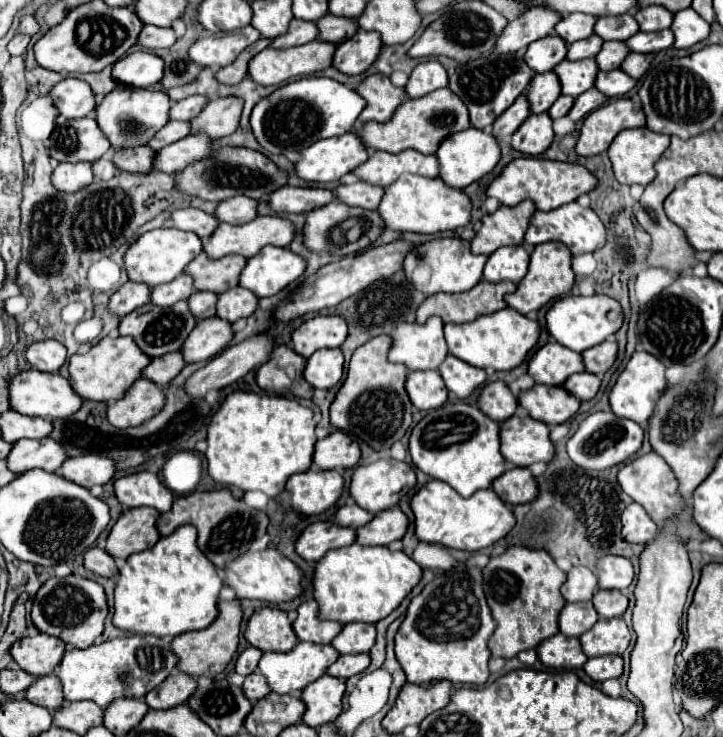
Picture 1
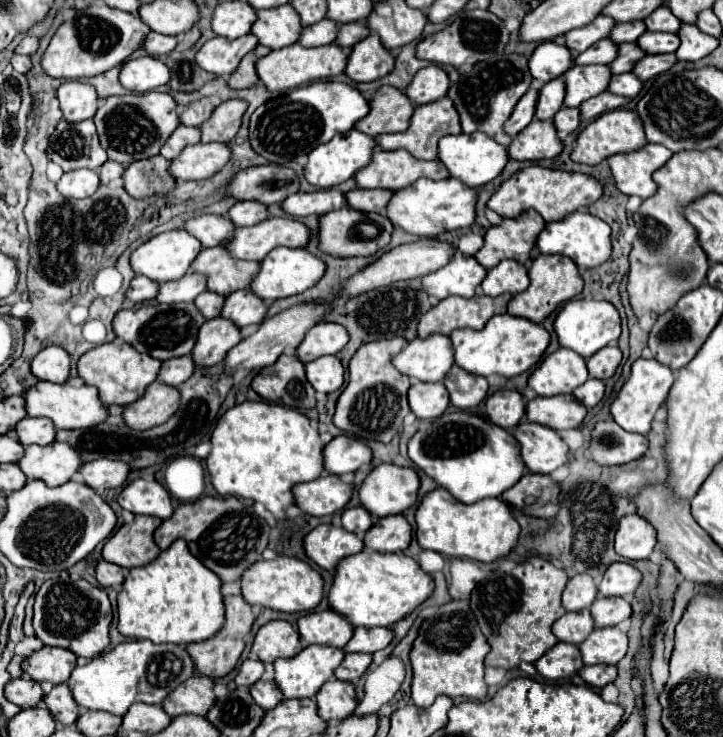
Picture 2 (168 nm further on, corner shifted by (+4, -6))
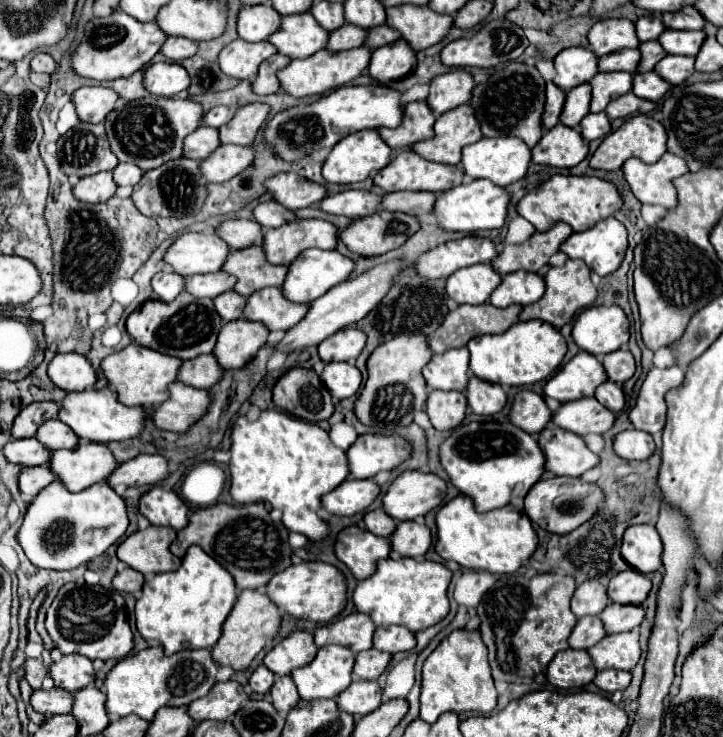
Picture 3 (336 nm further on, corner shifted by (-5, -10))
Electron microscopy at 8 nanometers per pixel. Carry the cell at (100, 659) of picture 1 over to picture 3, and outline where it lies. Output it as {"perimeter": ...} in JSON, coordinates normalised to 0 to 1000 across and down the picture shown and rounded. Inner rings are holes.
{"perimeter":[[[209,877],[167,893],[145,920],[148,969],[154,977],[165,977],[178,969],[212,977],[214,966],[225,958],[261,958],[267,950],[286,944],[297,931],[300,906],[303,901],[292,893],[289,882],[253,882],[242,890],[228,890],[223,877]]]}

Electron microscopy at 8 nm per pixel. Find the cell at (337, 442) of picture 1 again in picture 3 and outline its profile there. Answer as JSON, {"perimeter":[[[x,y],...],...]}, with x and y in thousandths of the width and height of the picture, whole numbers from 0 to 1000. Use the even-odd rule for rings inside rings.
{"perimeter":[[[502,589],[491,597],[491,602],[480,611],[483,640],[488,649],[516,649],[527,638],[544,638],[555,627],[568,621],[568,602],[552,589]]]}

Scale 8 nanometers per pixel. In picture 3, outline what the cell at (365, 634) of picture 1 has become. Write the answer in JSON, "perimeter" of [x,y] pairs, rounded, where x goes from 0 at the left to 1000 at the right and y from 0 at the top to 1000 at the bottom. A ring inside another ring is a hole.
{"perimeter":[[[524,849],[516,863],[516,879],[549,887],[574,879],[574,858],[557,849]]]}

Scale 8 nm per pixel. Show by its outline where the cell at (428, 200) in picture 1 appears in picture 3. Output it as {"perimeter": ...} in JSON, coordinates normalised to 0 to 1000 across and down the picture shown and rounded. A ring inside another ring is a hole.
{"perimeter":[[[654,244],[651,250],[629,252],[610,266],[604,266],[604,274],[599,280],[599,290],[604,293],[607,309],[627,312],[627,315],[660,315],[660,312],[682,312],[693,309],[701,296],[701,280],[704,280],[707,263],[679,250],[679,244]]]}

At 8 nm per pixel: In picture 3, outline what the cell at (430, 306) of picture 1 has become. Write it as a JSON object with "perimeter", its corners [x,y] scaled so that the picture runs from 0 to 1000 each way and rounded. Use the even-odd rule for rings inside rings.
{"perimeter":[[[682,412],[632,415],[618,426],[604,453],[593,459],[593,469],[599,480],[613,480],[624,472],[643,469],[663,453],[696,453],[712,437],[718,437],[721,421],[723,418],[718,412],[710,412],[704,418],[685,418]]]}

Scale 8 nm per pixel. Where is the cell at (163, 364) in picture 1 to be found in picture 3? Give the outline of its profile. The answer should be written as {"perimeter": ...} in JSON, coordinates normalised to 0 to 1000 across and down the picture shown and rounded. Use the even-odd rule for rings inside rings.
{"perimeter":[[[286,480],[286,483],[272,483],[270,488],[253,491],[248,502],[248,516],[270,526],[292,526],[292,521],[300,521],[300,516],[308,513],[308,505],[311,502],[300,497],[297,483]]]}

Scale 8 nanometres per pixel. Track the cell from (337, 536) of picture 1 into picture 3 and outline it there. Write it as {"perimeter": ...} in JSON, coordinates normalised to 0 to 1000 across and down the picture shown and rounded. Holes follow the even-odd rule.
{"perimeter":[[[483,714],[469,722],[463,752],[483,768],[494,787],[505,787],[516,782],[521,763],[541,752],[541,738],[535,730],[524,730],[497,714]]]}

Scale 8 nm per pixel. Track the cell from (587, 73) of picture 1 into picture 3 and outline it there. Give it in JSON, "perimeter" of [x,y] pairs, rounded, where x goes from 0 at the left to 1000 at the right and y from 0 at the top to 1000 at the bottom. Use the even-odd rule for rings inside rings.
{"perimeter":[[[828,98],[815,114],[820,119],[817,152],[834,152],[840,141],[867,125],[873,125],[876,100],[870,98]]]}

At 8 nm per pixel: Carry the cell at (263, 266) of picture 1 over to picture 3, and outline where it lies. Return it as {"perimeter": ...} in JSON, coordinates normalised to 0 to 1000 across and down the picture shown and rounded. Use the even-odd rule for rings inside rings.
{"perimeter":[[[427,336],[427,339],[422,339],[400,361],[400,372],[397,372],[389,393],[391,393],[394,404],[402,407],[402,410],[430,412],[433,407],[438,407],[441,402],[447,402],[455,391],[461,391],[463,385],[480,380],[488,366],[491,366],[491,355],[485,350],[469,345],[466,339],[438,339],[438,336]]]}

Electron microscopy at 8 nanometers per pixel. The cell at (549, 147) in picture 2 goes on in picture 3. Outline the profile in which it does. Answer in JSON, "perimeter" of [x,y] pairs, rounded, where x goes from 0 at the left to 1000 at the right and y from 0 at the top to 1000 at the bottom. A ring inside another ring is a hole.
{"perimeter":[[[770,168],[757,176],[746,195],[737,201],[737,220],[768,225],[768,228],[793,228],[815,209],[815,195],[801,176]]]}

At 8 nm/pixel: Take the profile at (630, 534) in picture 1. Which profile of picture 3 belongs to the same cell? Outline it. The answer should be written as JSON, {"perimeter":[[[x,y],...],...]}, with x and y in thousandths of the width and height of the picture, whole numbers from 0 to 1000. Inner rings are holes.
{"perimeter":[[[884,711],[870,714],[862,725],[859,754],[887,779],[906,776],[914,768],[914,730],[906,714]]]}

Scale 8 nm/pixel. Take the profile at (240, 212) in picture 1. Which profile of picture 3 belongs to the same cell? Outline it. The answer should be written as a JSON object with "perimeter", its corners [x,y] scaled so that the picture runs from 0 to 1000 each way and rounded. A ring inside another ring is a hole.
{"perimeter":[[[375,271],[375,274],[364,274],[353,282],[353,299],[364,307],[364,309],[383,309],[389,304],[405,301],[411,299],[408,288],[391,282],[386,274]]]}

